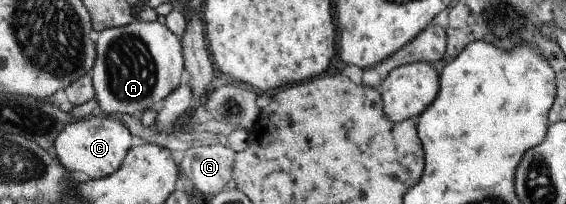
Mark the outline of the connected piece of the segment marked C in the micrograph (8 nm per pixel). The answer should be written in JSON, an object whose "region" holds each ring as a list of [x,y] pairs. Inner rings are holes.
{"region":[[[84,117],[82,121],[70,123],[62,129],[60,135],[56,136],[52,154],[64,165],[64,169],[85,173],[90,179],[102,179],[122,165],[126,153],[132,147],[132,136],[126,125],[116,118]]]}

